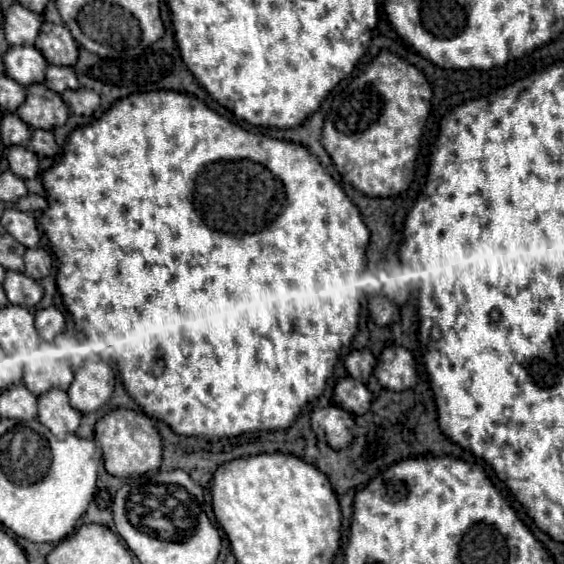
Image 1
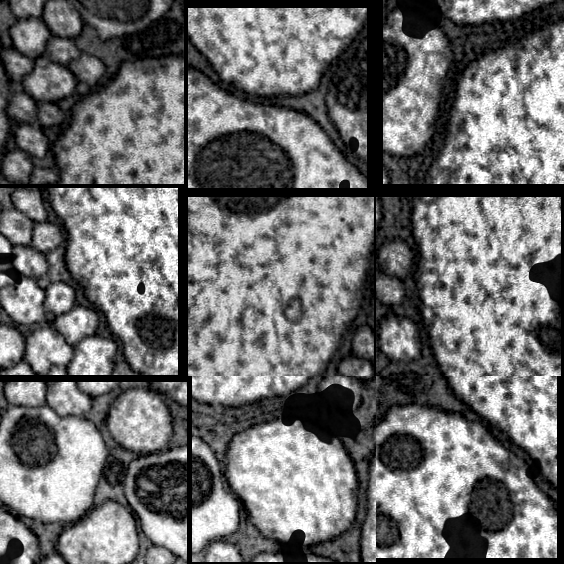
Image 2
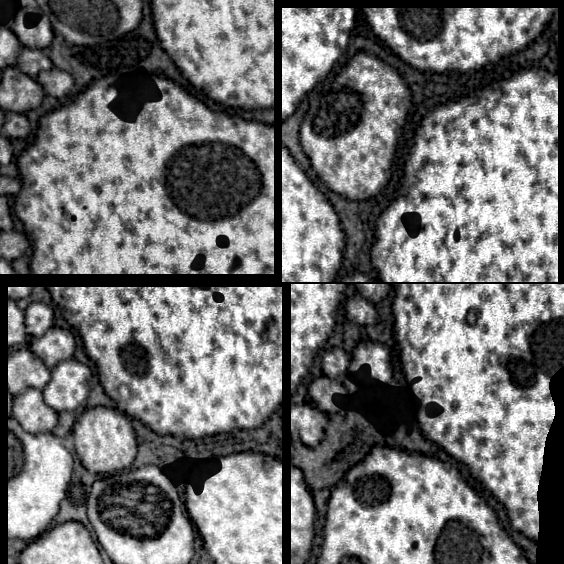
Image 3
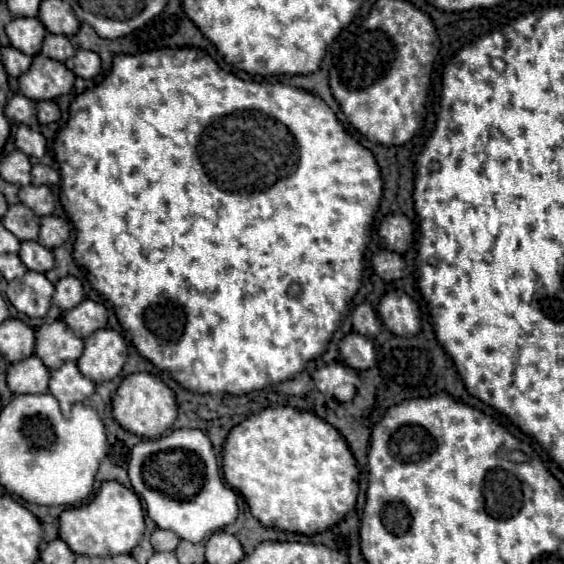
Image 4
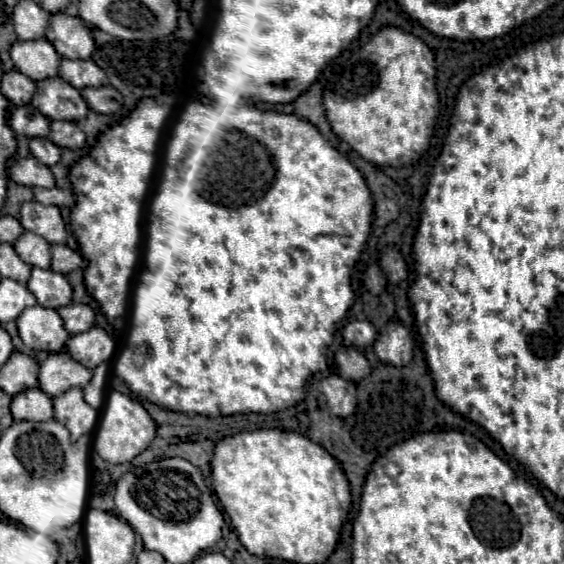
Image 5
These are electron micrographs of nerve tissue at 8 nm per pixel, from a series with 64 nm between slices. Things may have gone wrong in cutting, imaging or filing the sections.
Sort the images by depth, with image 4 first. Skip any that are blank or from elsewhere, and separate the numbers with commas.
4, 2, 3, 1, 5

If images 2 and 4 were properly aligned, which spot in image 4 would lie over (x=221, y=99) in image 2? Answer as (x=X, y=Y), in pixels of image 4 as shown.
(x=224, y=83)

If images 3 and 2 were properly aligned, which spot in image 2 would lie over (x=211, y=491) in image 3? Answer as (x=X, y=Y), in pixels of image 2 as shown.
(x=252, y=462)

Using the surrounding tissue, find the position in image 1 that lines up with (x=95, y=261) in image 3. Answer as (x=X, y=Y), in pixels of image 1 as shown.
(x=122, y=276)

